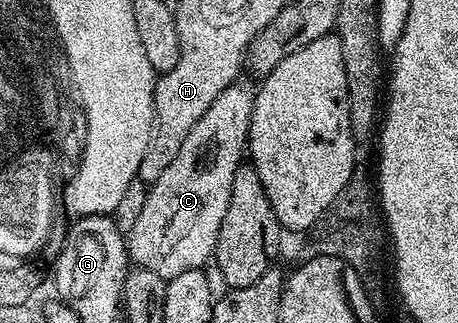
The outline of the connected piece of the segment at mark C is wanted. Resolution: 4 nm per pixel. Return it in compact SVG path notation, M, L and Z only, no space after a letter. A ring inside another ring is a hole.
M244 81L232 83L223 89L223 93L211 101L211 109L207 109L207 113L195 121L195 129L191 129L183 145L179 145L179 153L175 153L175 161L163 169L163 177L159 177L159 181L146 190L143 213L139 213L135 229L127 232L129 258L136 266L151 269L151 273L159 273L159 277L168 281L179 273L204 268L204 263L213 259L219 229L223 225L223 217L227 217L227 204L231 201L231 181L235 181L235 173L242 167L247 155L254 94L254 88L249 88Z

